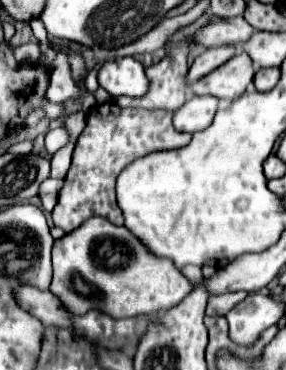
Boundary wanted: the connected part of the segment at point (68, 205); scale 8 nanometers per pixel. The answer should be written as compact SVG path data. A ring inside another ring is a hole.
M114 101L98 105L92 109L82 135L78 137L72 165L66 173L64 187L58 193L58 203L52 211L52 221L56 227L70 233L78 229L90 217L104 217L114 225L124 225L122 209L116 203L114 183L118 173L138 157L154 151L168 151L188 145L190 133L180 133L172 125L170 111L146 111L146 109L122 109Z

